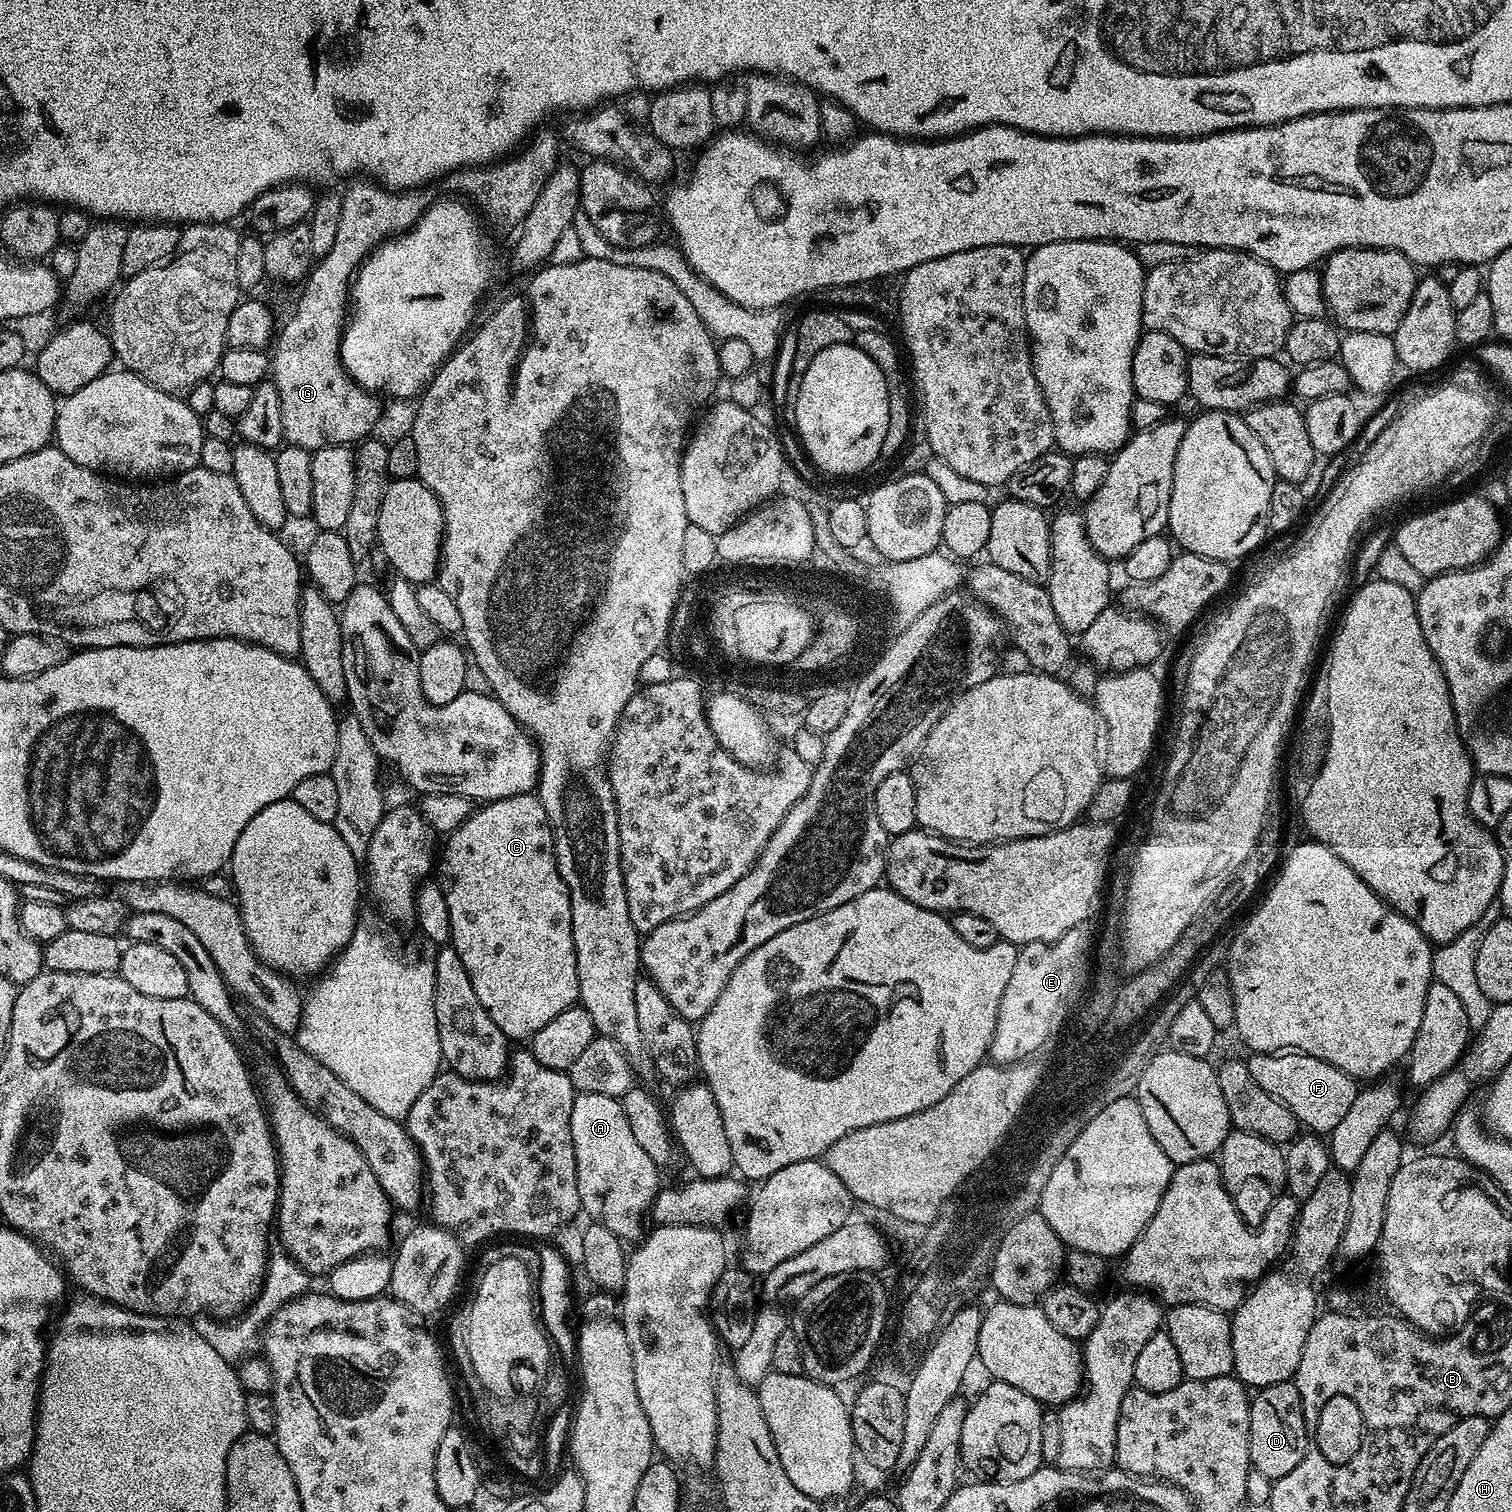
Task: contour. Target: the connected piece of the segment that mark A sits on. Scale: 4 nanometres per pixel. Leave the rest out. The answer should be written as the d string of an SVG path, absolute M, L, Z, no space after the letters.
M579 1093L570 1114L570 1134L576 1155L581 1209L588 1211L595 1223L606 1226L621 1238L639 1237L640 1215L651 1209L660 1192L662 1172L650 1154L638 1146L623 1103L615 1096Z

